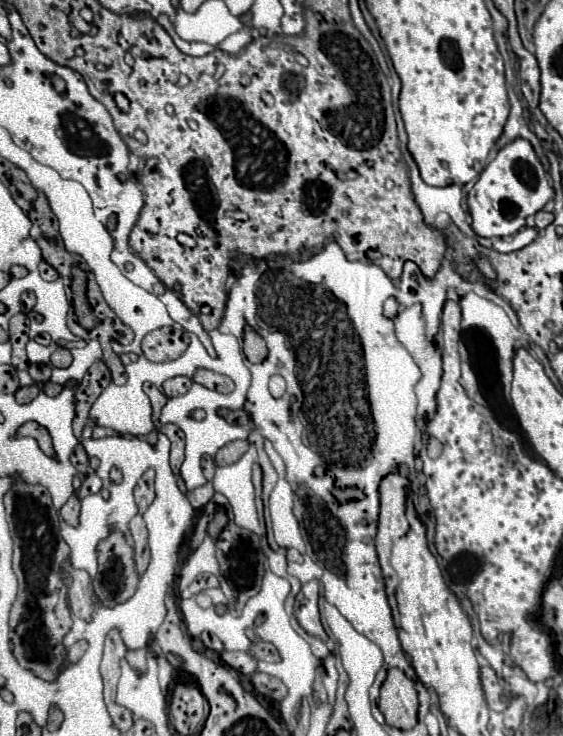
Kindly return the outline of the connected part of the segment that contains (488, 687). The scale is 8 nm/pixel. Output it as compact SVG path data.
M483 667L481 669L481 685L483 685L489 709L493 709L493 711L505 711L507 705L499 701L499 695L503 693L503 687L499 685L497 673L491 667Z

